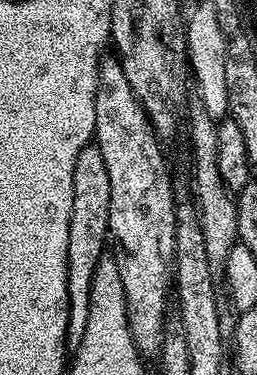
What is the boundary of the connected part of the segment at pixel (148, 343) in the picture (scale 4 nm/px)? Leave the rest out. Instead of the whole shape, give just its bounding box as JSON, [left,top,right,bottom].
[93,55,176,358]

